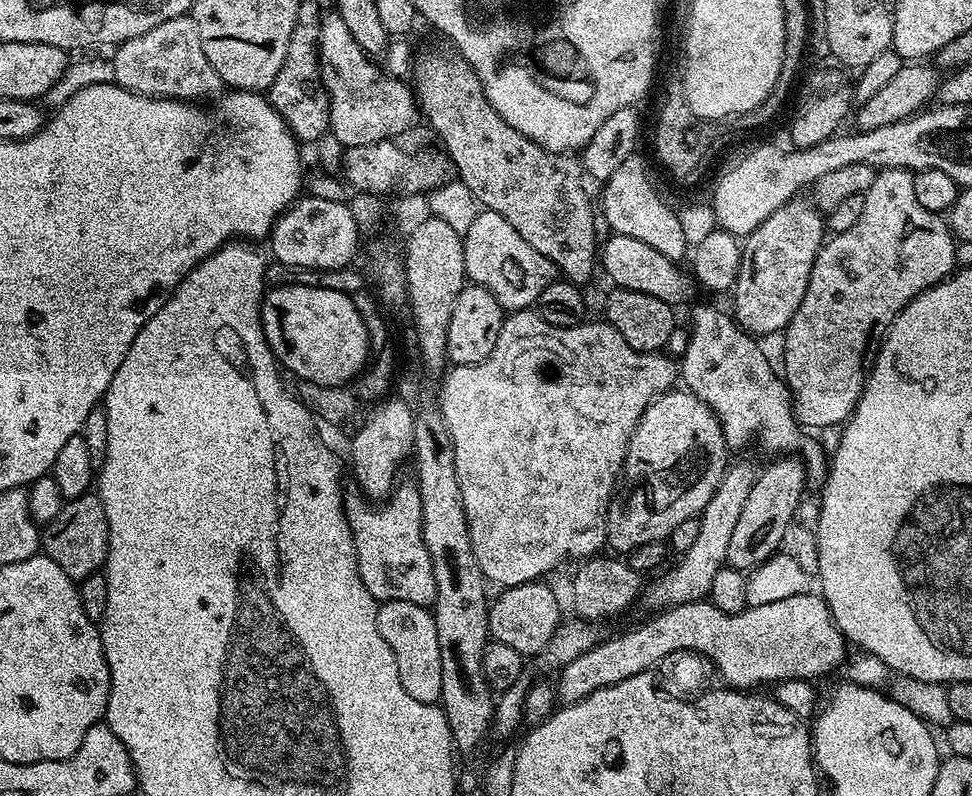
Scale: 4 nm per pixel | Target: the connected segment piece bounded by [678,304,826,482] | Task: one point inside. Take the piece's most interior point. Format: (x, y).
(723, 366)

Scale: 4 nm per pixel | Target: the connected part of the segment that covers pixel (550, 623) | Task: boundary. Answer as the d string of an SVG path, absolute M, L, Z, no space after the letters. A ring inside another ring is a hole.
M531 580L528 584L519 584L503 589L497 600L488 605L488 634L492 640L506 642L513 650L525 658L535 657L550 642L550 634L560 625L560 600L550 585L540 580Z

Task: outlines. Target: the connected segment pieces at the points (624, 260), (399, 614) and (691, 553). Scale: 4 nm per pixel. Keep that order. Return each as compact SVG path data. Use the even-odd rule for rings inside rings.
M612 234L609 237L600 248L600 266L615 287L650 294L651 297L661 298L662 302L673 306L679 306L693 296L696 290L693 279L686 272L684 274L675 261L658 253L658 250L654 250L646 242L639 242L629 235Z
M394 599L377 607L376 621L383 641L395 654L399 681L406 694L418 702L437 703L441 696L442 670L435 615L425 605Z
M729 463L724 469L724 479L714 490L710 502L706 502L702 515L699 517L700 529L694 546L690 546L679 557L680 561L669 572L661 571L655 577L652 585L645 587L642 592L642 602L651 610L673 608L691 600L703 600L710 590L710 582L714 582L714 574L725 567L730 538L734 535L734 526L741 517L742 506L750 495L758 472L748 464Z

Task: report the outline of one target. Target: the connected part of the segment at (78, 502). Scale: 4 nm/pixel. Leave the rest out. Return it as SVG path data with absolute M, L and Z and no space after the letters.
M85 494L83 496L71 497L65 503L64 509L42 528L42 552L43 555L50 557L73 582L79 582L86 579L90 574L101 571L105 567L108 559L108 519L106 510L102 506L99 495Z

